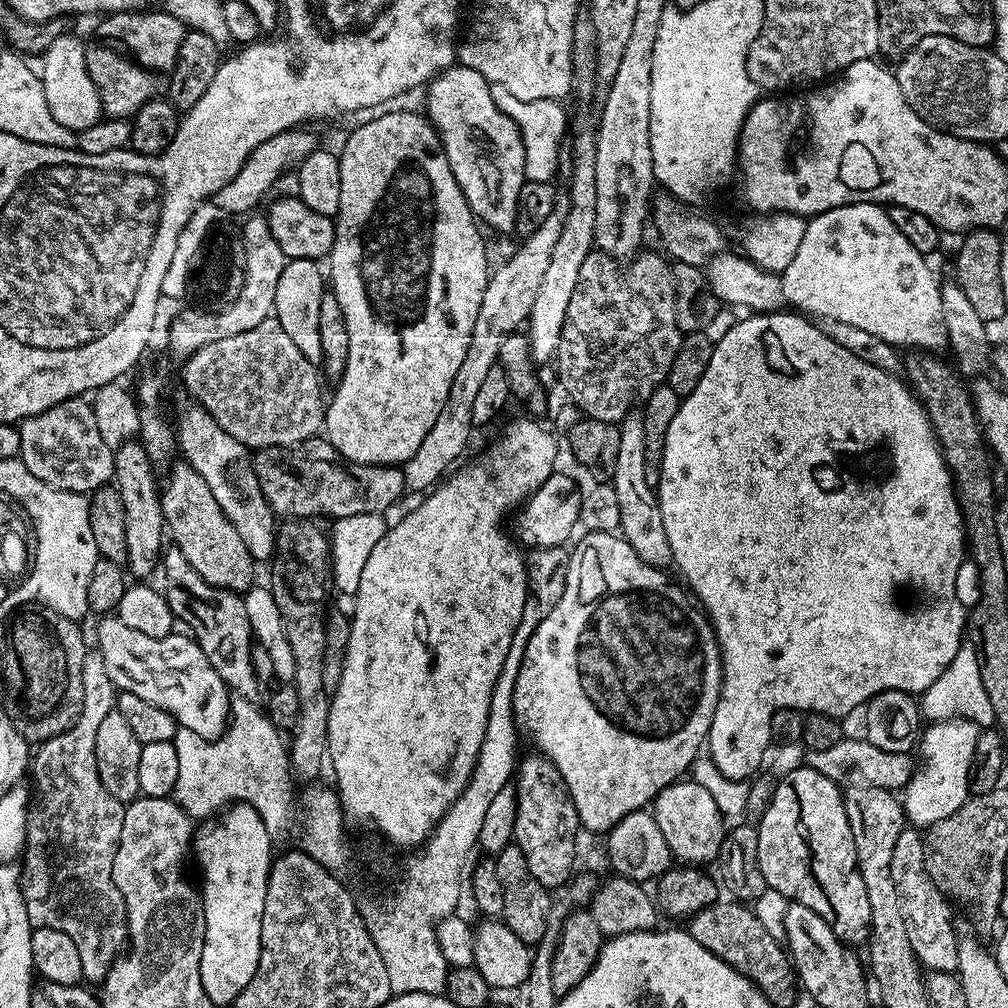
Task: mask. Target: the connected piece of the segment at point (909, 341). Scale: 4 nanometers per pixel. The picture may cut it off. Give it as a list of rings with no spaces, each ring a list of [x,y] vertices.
[[[844,204],[840,208],[817,212],[807,221],[806,234],[802,234],[798,254],[794,254],[790,266],[779,271],[765,270],[743,255],[723,252],[708,261],[706,275],[710,290],[725,305],[737,304],[740,308],[748,308],[744,310],[752,314],[799,310],[812,318],[820,316],[821,321],[847,322],[875,334],[882,338],[882,342],[890,342],[897,350],[939,353],[940,348],[948,348],[948,335],[942,318],[941,281],[936,280],[928,263],[921,252],[910,246],[910,241],[898,231],[898,226],[890,222],[881,205]]]

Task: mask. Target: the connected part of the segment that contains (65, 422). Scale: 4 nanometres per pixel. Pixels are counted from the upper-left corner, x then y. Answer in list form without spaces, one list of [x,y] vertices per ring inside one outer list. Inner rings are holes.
[[[73,398],[58,402],[58,406],[50,406],[50,410],[42,410],[42,414],[34,414],[21,420],[19,459],[42,482],[67,492],[91,494],[97,488],[105,487],[114,477],[114,452],[102,442],[102,433],[98,431],[98,422],[94,422],[94,410],[91,403],[84,398]]]

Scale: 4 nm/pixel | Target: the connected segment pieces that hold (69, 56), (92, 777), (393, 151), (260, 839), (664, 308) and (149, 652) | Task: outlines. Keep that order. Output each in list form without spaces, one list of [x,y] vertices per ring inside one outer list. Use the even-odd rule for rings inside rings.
[[[75,34],[60,36],[42,53],[43,60],[44,69],[41,67],[38,75],[44,82],[46,106],[50,106],[54,119],[77,134],[98,123],[102,119],[100,95],[88,73],[90,60],[86,52],[84,56],[83,42]]]
[[[82,683],[82,710],[78,718],[66,732],[43,741],[37,752],[35,749],[30,760],[32,784],[22,853],[24,868],[22,864],[18,872],[29,925],[70,934],[70,938],[74,938],[74,946],[78,946],[84,980],[88,982],[104,980],[110,966],[125,951],[128,942],[126,902],[114,886],[112,873],[114,854],[118,854],[118,842],[122,838],[122,818],[126,805],[114,798],[106,786],[102,786],[102,778],[98,778],[98,762],[94,758],[94,738],[98,734],[98,726],[106,714],[117,707],[117,695],[118,692],[100,692],[96,700],[88,700],[88,684]],[[84,720],[96,720],[96,724],[92,724],[92,728],[84,728]],[[68,732],[80,732],[80,736],[72,736],[72,740],[68,740]]]
[[[388,112],[385,116],[376,116],[373,120],[366,121],[361,128],[356,128],[349,134],[348,141],[344,144],[344,149],[339,149],[338,155],[340,158],[340,173],[342,174],[342,198],[338,198],[338,212],[334,217],[336,237],[334,238],[334,246],[326,257],[326,276],[330,281],[330,291],[338,298],[338,306],[342,306],[342,314],[346,314],[346,330],[350,334],[350,358],[346,358],[346,370],[342,374],[342,378],[335,385],[336,393],[333,394],[332,400],[330,396],[330,399],[327,401],[324,410],[322,432],[326,439],[334,446],[334,450],[338,450],[338,454],[343,456],[349,464],[402,466],[414,454],[414,450],[418,450],[418,446],[422,446],[422,438],[426,438],[426,434],[430,434],[430,426],[434,426],[434,421],[438,419],[442,406],[446,406],[446,394],[450,394],[450,386],[454,386],[454,374],[458,374],[458,370],[462,367],[462,358],[466,358],[466,350],[470,346],[470,338],[474,334],[474,321],[478,318],[478,306],[482,306],[482,294],[488,285],[488,277],[490,275],[488,252],[484,249],[484,236],[480,233],[482,231],[481,225],[478,223],[476,215],[470,210],[470,206],[466,202],[466,198],[450,170],[450,162],[444,153],[440,135],[437,134],[435,126],[428,119],[427,115],[420,113],[419,116],[416,112]]]
[[[233,802],[223,812],[205,819],[194,832],[194,864],[200,867],[200,901],[206,914],[206,934],[202,946],[202,990],[214,1006],[231,1006],[242,994],[254,970],[258,970],[258,958],[262,950],[262,910],[266,906],[268,871],[272,868],[274,837],[262,822],[258,810],[249,804]]]
[[[594,250],[586,254],[578,270],[578,282],[574,286],[574,294],[570,294],[570,306],[566,306],[554,365],[560,375],[560,384],[568,395],[565,397],[589,420],[619,425],[633,411],[635,404],[632,403],[663,385],[670,374],[670,366],[674,366],[682,339],[676,317],[676,272],[671,268],[673,265],[657,252],[641,251],[628,264],[629,268],[624,269],[625,265],[619,259]]]
[[[115,614],[105,615],[101,620],[104,621],[96,628],[94,644],[105,660],[107,673],[120,692],[136,694],[151,706],[161,707],[173,716],[179,727],[194,730],[194,734],[202,738],[216,740],[224,735],[229,722],[230,689],[224,685],[214,666],[210,666],[206,654],[202,654],[202,650],[191,635],[173,634],[162,638],[150,638],[150,634],[130,630],[130,626],[126,626],[126,622],[122,622]]]

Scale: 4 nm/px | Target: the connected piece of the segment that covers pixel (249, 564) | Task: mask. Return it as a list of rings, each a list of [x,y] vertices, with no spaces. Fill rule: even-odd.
[[[186,462],[179,463],[171,465],[168,481],[165,484],[163,481],[160,493],[160,505],[171,543],[186,554],[186,562],[190,562],[206,582],[231,592],[247,592],[255,581],[252,579],[256,576],[257,561],[253,560],[250,550],[246,550],[246,542],[242,542],[230,518],[222,514],[222,506],[218,506],[210,486],[206,486],[206,478]]]

